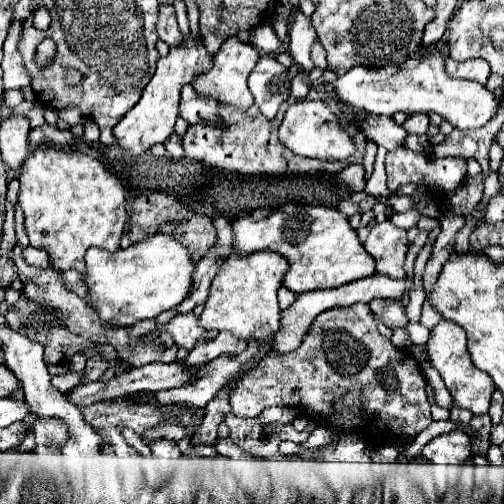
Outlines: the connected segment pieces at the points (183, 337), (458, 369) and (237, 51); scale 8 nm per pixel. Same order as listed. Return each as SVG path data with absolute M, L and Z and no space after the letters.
M182 313L182 315L176 315L170 323L166 325L157 326L156 330L152 333L152 336L157 338L162 331L168 331L174 341L192 351L198 343L204 343L204 341L210 341L214 339L218 333L216 331L206 331L206 329L200 329L198 325L198 317L194 313Z
M440 321L434 329L432 329L432 335L426 343L426 351L430 355L430 363L438 369L438 373L442 375L452 399L456 401L458 407L462 409L468 409L472 411L474 415L484 415L488 413L488 407L490 407L490 399L492 399L492 393L496 391L496 387L492 385L492 379L476 369L472 365L472 359L470 359L470 353L466 349L466 333L452 321Z
M230 37L222 43L220 51L214 55L214 61L212 61L212 69L200 77L196 77L196 81L192 83L192 87L202 95L202 97L212 97L216 99L218 103L224 103L224 105L232 105L232 107L238 107L238 109L248 109L252 103L254 103L254 97L248 89L248 75L252 73L254 65L258 63L260 55L256 51L256 47L252 47L250 43L242 43L238 41L236 37Z

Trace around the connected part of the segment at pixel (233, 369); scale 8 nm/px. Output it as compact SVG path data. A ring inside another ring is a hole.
M256 339L248 341L248 349L236 357L218 357L216 361L200 367L200 377L188 385L160 391L156 393L156 401L160 405L172 405L172 403L186 403L192 407L206 407L208 401L214 399L214 395L230 381L232 375L240 375L244 371L244 365L250 357L254 357L258 351Z

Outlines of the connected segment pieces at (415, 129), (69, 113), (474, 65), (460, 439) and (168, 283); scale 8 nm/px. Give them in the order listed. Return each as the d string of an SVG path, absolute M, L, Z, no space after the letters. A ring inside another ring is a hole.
M416 113L416 115L410 115L404 123L402 123L402 127L408 131L408 133L416 133L416 135L422 135L422 133L426 133L426 129L428 129L428 115L426 113Z
M76 107L60 111L60 119L64 119L68 125L78 125L78 123L84 123L84 115L82 115Z
M450 57L446 59L446 73L448 77L454 79L468 79L468 81L476 81L480 85L486 85L488 77L490 77L490 67L486 65L484 59L468 59L468 61L452 61Z
M450 431L434 437L422 451L432 463L466 463L472 455L470 437L464 431Z
M156 233L156 235L148 237L146 241L138 241L138 243L130 245L128 249L118 249L114 253L98 249L98 247L90 247L86 253L84 285L90 293L92 309L98 311L102 327L130 327L136 321L154 319L162 311L168 311L168 309L174 309L176 305L180 305L190 295L192 273L194 273L194 263L188 257L188 249L184 249L184 245L176 243L170 235Z

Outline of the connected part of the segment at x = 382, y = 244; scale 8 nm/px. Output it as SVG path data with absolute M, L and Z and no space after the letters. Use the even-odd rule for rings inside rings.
M384 221L372 227L364 249L376 261L376 273L388 275L392 279L404 279L408 245L407 231L394 227L390 221Z

